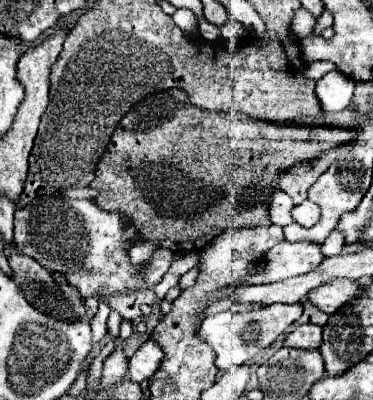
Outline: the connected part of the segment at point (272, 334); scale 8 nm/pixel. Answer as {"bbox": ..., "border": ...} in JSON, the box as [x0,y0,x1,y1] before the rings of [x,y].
{"bbox":[198,302,302,368],"border":[[[300,302],[296,304],[270,304],[260,310],[246,310],[246,312],[236,312],[236,310],[226,310],[218,312],[212,316],[206,316],[198,336],[212,346],[216,352],[216,366],[218,368],[236,368],[242,366],[244,362],[254,360],[258,352],[268,348],[294,320],[298,320],[302,314]]]}

